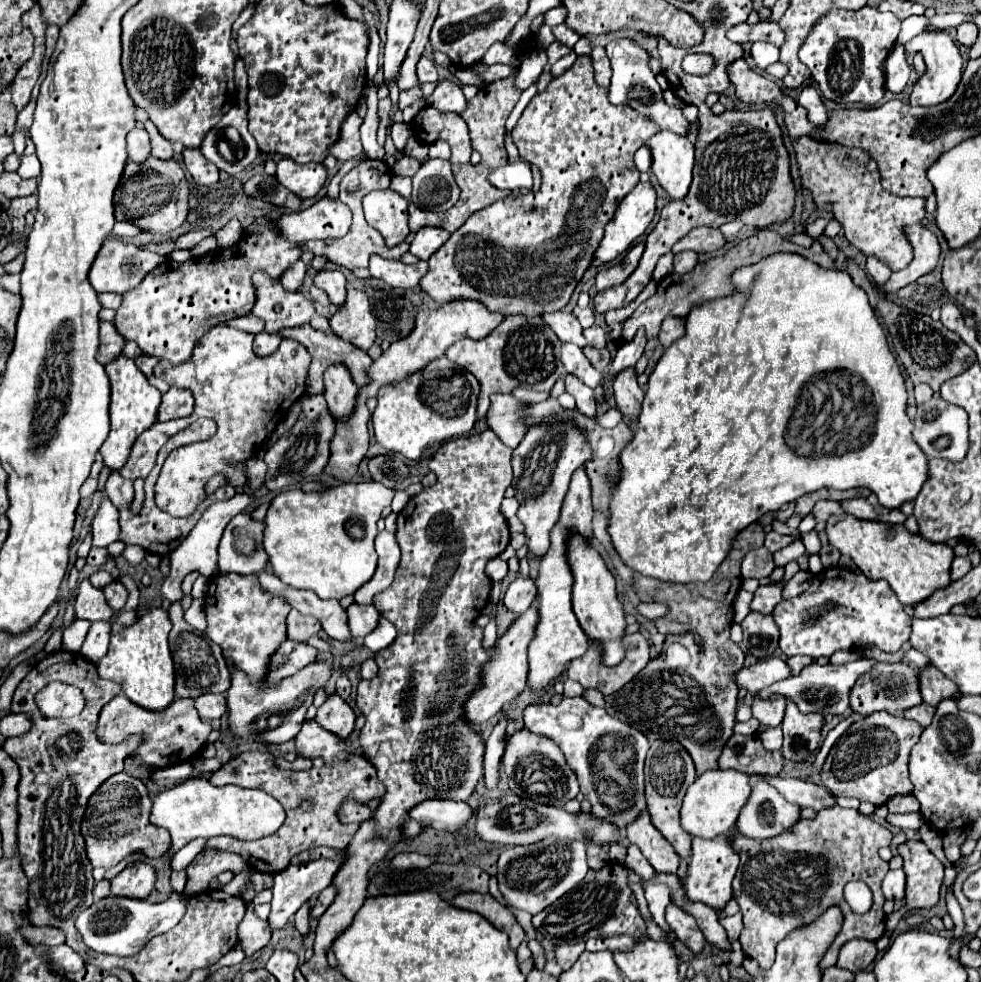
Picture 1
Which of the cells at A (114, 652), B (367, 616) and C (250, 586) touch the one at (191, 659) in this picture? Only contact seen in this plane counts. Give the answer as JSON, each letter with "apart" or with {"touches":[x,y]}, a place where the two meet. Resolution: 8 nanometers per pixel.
{"A":{"touches":[171,653]},"B":"apart","C":{"touches":[217,644]}}

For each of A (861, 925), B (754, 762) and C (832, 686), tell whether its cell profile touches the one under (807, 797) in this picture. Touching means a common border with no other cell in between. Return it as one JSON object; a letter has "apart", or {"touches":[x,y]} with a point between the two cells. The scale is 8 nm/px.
{"A":{"touches":[827,807]},"B":{"touches":[768,776]},"C":"apart"}

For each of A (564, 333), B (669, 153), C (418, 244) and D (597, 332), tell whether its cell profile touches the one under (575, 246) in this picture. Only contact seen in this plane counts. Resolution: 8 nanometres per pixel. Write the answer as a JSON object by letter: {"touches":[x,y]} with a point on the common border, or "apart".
{"A":{"touches":[551,312]},"B":{"touches":[651,135]},"C":{"touches":[439,248]},"D":"apart"}

